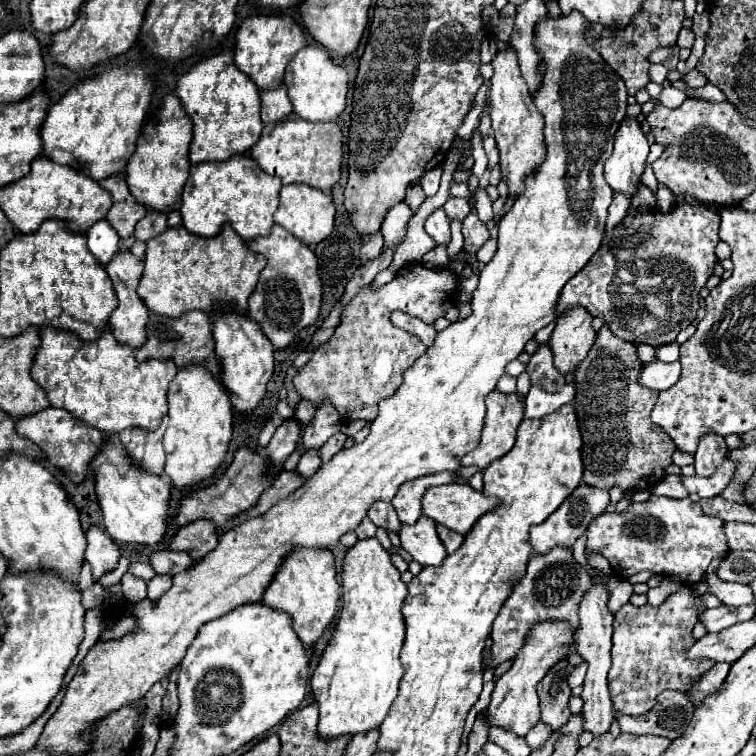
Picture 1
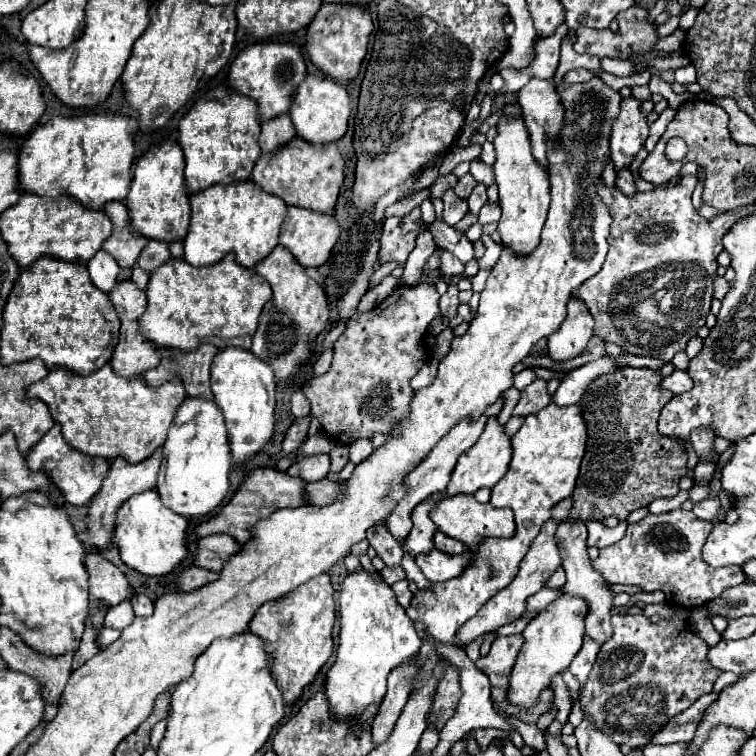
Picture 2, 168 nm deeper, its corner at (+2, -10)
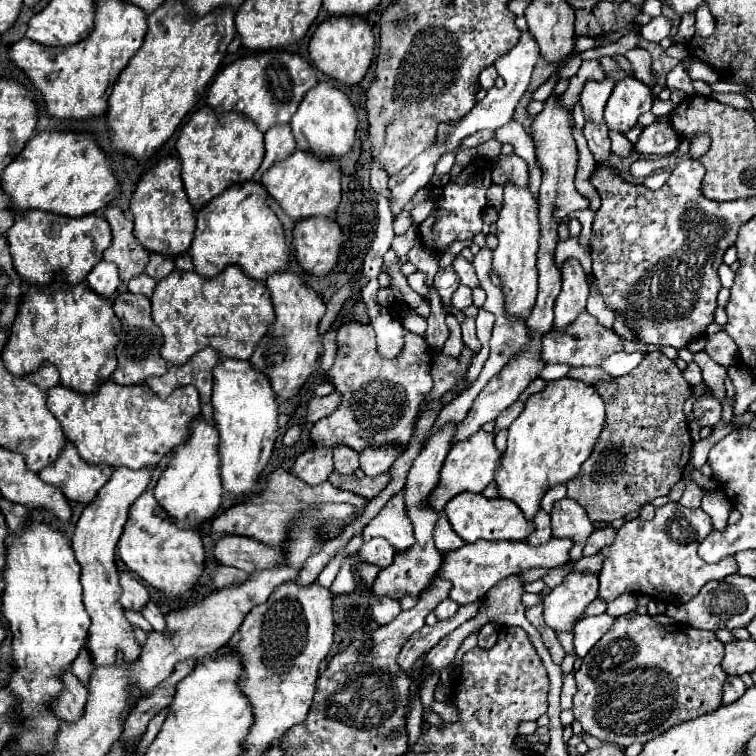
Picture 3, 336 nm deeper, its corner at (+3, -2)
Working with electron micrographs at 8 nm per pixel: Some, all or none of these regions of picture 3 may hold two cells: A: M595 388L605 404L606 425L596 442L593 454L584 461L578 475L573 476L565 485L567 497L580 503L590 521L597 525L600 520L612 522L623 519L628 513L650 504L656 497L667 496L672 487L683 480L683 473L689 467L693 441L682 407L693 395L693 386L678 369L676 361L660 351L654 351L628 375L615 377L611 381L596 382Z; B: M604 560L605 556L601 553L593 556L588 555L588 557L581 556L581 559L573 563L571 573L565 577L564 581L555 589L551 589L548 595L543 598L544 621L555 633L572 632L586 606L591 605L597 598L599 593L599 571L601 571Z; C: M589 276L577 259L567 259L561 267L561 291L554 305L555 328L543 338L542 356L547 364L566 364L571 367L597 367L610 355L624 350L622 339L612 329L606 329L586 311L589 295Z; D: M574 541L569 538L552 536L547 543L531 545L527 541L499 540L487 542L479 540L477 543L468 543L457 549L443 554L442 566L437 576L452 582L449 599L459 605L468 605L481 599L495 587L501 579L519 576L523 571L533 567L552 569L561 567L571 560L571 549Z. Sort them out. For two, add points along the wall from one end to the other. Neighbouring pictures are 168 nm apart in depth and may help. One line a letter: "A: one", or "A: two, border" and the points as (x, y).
A: one
B: two, border (571, 571), (589, 570), (598, 574)
C: two, border (584, 310), (565, 327), (555, 328)
D: one

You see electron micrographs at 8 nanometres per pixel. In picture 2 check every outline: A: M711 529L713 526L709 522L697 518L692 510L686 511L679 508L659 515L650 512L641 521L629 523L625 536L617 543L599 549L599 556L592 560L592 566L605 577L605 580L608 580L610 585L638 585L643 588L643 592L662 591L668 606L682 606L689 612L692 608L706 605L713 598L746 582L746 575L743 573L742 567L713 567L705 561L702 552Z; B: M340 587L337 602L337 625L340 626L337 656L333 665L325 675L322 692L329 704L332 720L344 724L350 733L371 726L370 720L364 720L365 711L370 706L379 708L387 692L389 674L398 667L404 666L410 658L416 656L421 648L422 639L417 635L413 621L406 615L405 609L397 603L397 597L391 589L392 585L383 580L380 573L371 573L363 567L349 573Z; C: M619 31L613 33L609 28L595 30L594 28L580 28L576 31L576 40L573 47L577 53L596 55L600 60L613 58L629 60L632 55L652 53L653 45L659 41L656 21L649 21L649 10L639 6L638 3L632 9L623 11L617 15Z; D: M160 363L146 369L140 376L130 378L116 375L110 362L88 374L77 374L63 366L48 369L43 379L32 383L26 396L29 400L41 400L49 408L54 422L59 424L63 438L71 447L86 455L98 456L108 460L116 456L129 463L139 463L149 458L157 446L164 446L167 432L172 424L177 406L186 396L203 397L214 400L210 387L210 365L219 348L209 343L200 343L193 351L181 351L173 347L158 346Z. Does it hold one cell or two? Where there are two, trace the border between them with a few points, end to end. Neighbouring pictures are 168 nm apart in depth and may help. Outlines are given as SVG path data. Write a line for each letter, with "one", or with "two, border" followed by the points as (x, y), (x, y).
A: one
B: one
C: one
D: two, border (140, 375), (152, 386), (157, 386), (176, 375), (180, 379), (186, 395)

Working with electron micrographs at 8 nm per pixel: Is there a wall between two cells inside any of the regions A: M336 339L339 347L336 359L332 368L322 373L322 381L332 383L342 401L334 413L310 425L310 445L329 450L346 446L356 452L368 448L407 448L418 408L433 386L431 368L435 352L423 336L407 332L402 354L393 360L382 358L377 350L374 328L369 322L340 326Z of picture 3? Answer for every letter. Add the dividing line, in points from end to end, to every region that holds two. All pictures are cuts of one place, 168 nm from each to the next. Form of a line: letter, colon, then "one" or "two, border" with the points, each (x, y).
A: one

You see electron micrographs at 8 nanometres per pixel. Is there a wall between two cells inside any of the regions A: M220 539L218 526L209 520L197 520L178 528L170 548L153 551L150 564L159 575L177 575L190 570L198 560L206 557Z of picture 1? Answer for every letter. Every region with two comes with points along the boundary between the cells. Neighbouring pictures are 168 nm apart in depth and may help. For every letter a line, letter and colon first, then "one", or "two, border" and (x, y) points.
A: two, border (169, 548), (184, 550), (196, 561)

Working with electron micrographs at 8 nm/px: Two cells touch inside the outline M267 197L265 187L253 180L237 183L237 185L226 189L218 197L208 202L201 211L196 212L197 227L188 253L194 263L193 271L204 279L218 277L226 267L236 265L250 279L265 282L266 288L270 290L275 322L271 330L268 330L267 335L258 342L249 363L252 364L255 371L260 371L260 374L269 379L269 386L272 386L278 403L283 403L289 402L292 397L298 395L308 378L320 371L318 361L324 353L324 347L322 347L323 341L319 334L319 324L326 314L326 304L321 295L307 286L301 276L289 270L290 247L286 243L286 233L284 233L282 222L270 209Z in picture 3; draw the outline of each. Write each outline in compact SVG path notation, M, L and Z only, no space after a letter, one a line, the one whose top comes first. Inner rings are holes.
M253 180L237 183L212 199L201 210L196 212L197 227L188 253L194 263L194 269L200 277L213 279L220 276L226 267L236 265L250 279L265 282L266 278L275 273L289 271L290 247L286 243L286 233L282 222L267 203L267 191L262 184Z
M291 270L268 276L265 284L270 290L275 322L267 335L258 342L249 363L255 371L260 371L269 379L269 386L272 386L278 403L289 402L300 393L308 378L320 371L318 361L324 353L324 347L319 324L326 314L326 304L318 292L313 291L301 276Z

